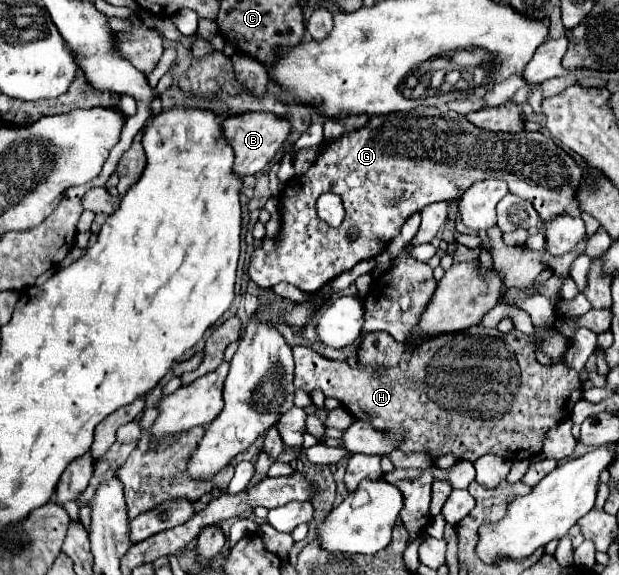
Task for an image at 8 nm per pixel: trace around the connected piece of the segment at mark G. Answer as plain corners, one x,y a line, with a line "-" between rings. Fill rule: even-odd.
415,107
399,115
379,115
371,117
363,129
343,133
333,141
325,141
319,159
305,175
295,175
287,181
279,195
281,213
281,235
273,251
255,247
251,263
247,267
249,279
257,287
273,287
279,281
287,281
305,293
317,293
343,271
349,271
355,263
375,258
387,243
399,235
401,225
423,207
437,201
459,199
473,183
483,179
503,179
509,193
519,195
533,203
541,221
551,221
553,217
565,213
567,205
575,201
575,191
579,187
581,169
577,163
559,147
547,133
539,131
519,131
519,133
493,133
483,131
467,121
465,115
439,107
-
323,193
335,193
341,197
345,207
345,219
339,227
327,225
319,219
315,211
315,201
-
359,227
359,239
349,241
347,231

